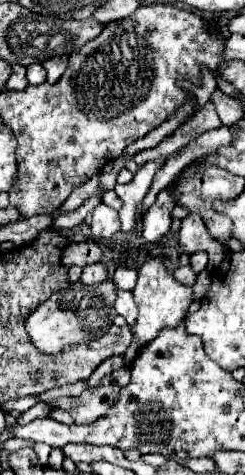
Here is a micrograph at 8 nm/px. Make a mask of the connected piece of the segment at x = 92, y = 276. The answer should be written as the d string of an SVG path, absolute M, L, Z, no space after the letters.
M94 263L94 265L88 265L84 267L84 273L82 273L82 283L84 285L98 285L102 283L104 279L108 277L108 269L102 265L102 263Z

